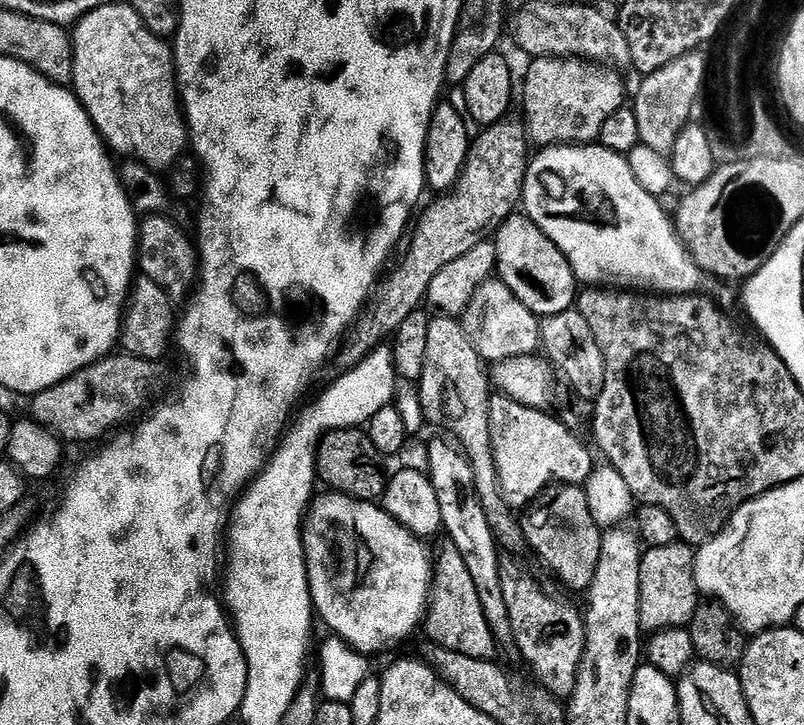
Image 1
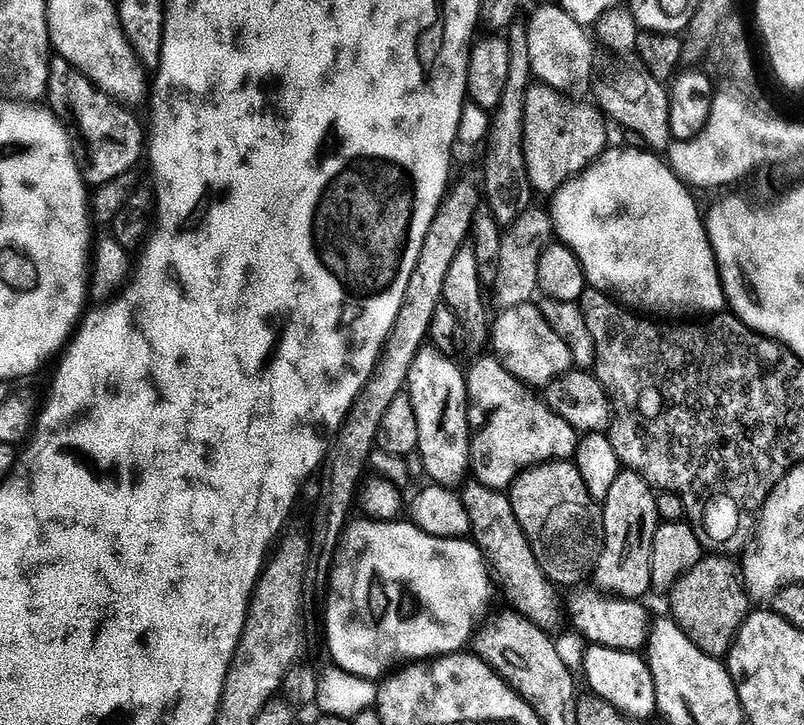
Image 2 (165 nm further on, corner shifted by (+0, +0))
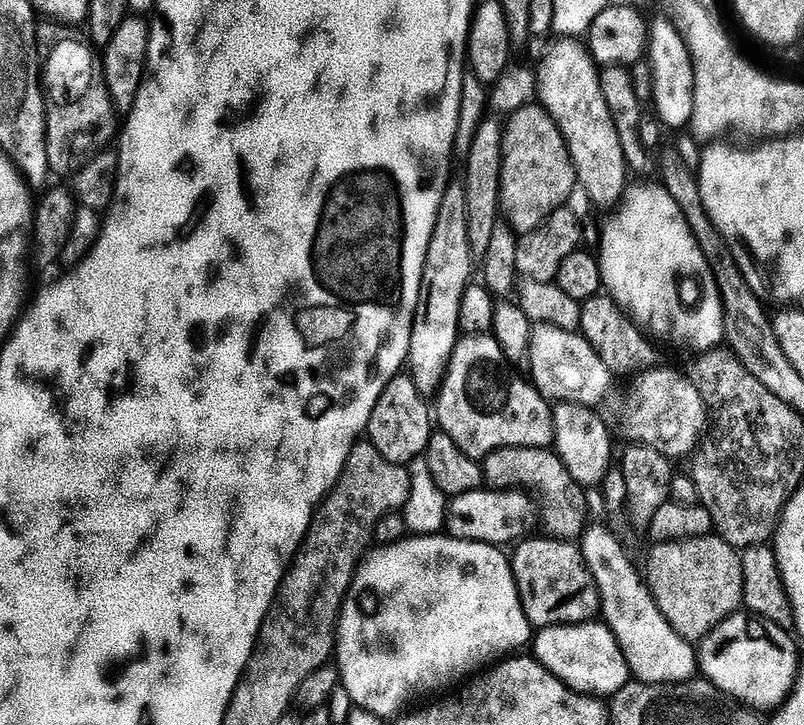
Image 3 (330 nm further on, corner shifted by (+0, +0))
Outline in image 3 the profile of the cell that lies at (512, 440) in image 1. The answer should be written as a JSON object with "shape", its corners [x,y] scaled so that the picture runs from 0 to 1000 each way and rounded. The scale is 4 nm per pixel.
{"shape":[[[612,461],[598,463],[578,462],[567,470],[567,481],[557,501],[557,517],[545,542],[545,560],[540,568],[546,594],[560,599],[565,610],[585,632],[601,637],[607,629],[626,618],[687,618],[690,604],[688,559],[679,552],[662,527],[637,514],[633,501]]]}

